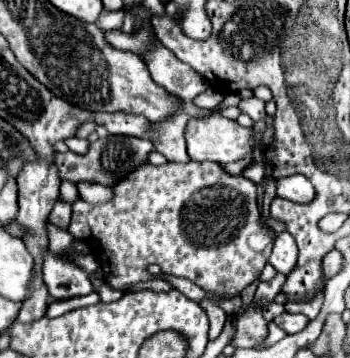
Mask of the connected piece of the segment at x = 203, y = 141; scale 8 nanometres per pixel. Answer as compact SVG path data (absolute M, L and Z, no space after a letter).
M213 112L205 118L191 118L185 126L185 140L187 140L187 152L191 160L197 160L197 162L211 160L211 162L221 162L221 164L243 158L245 154L251 152L251 144L253 144L251 130L241 128L235 120L223 118L221 112Z

